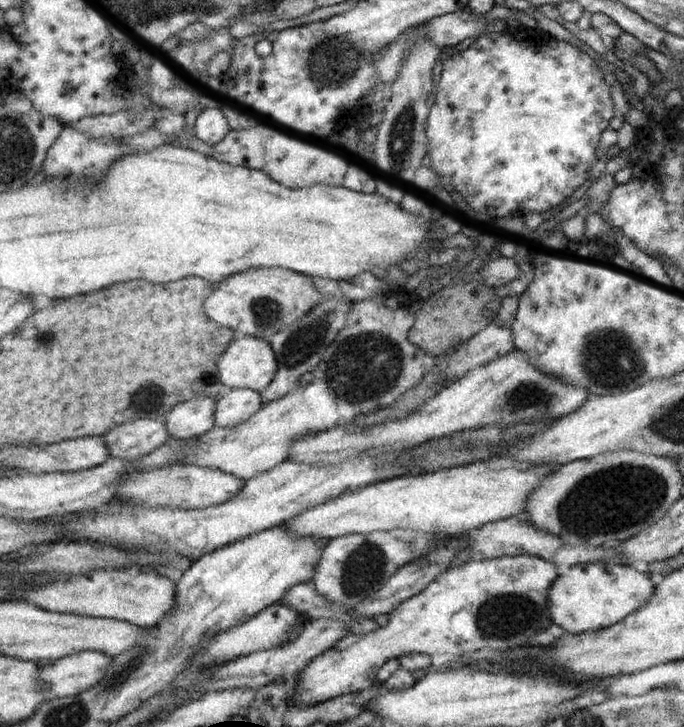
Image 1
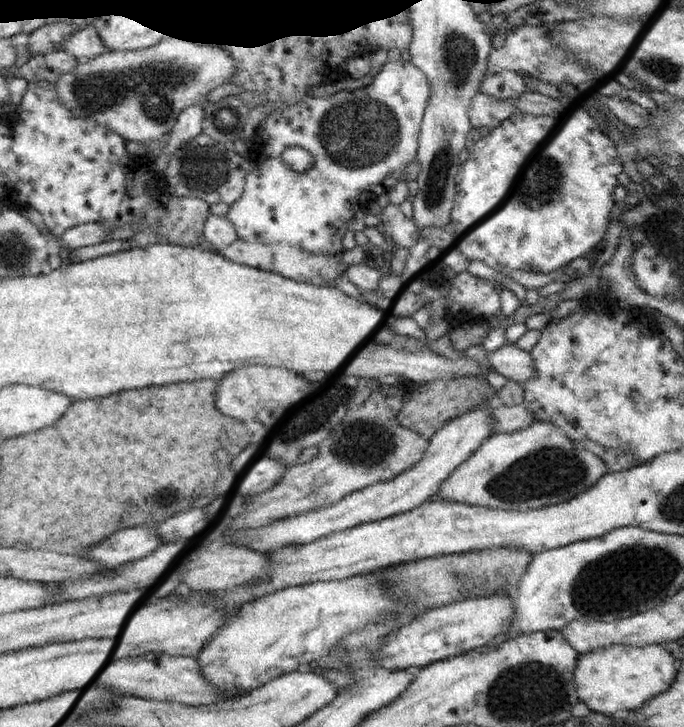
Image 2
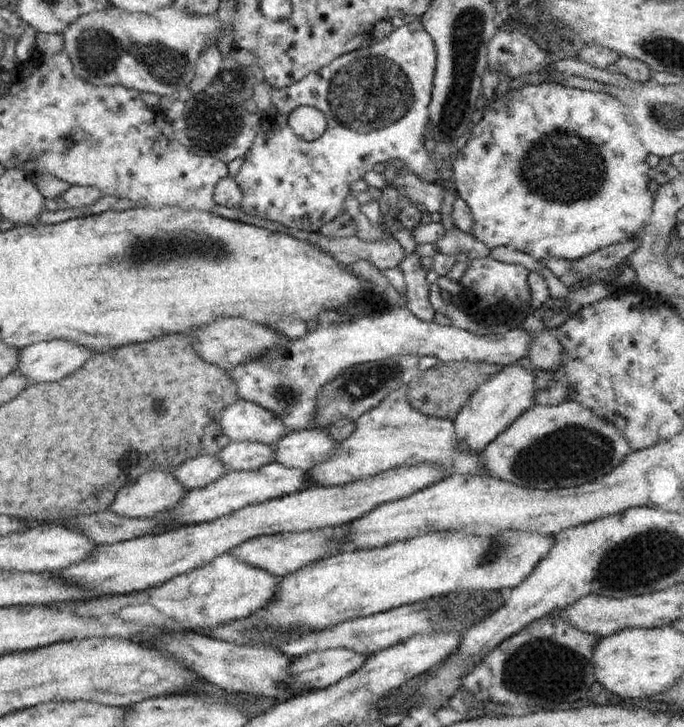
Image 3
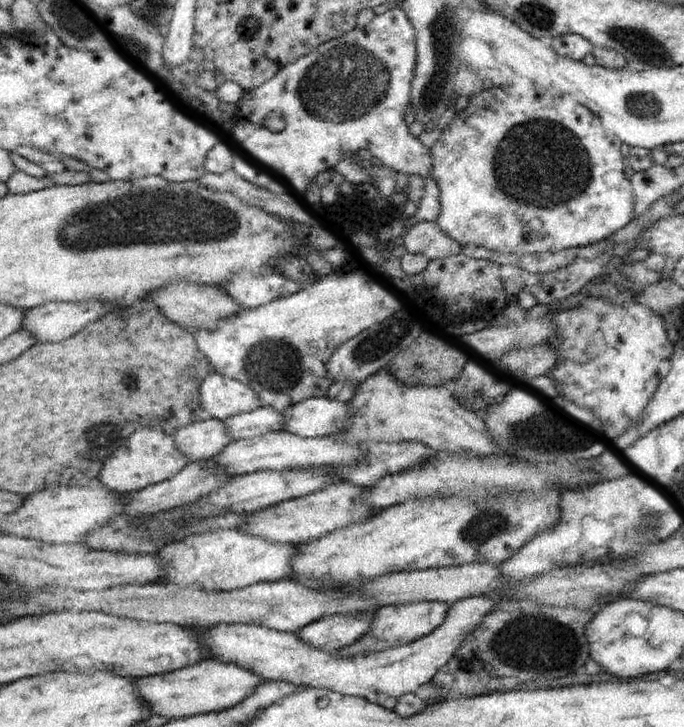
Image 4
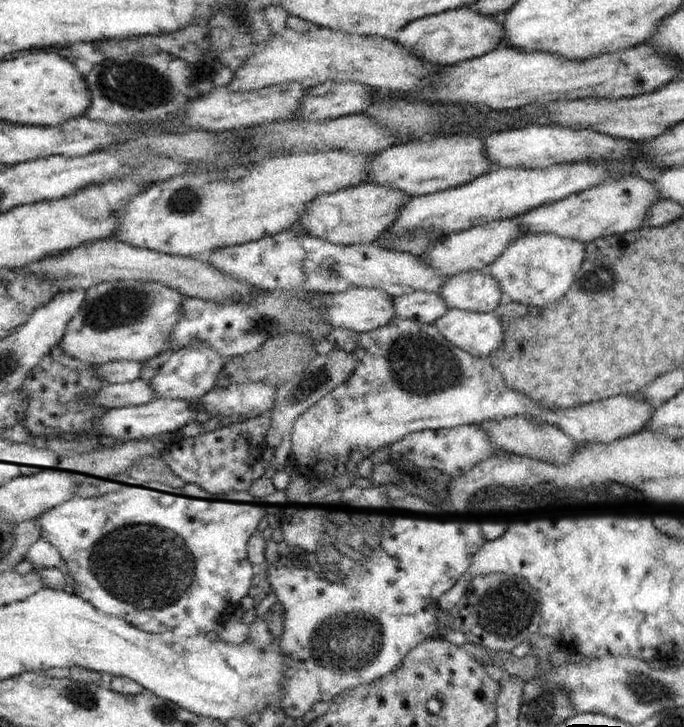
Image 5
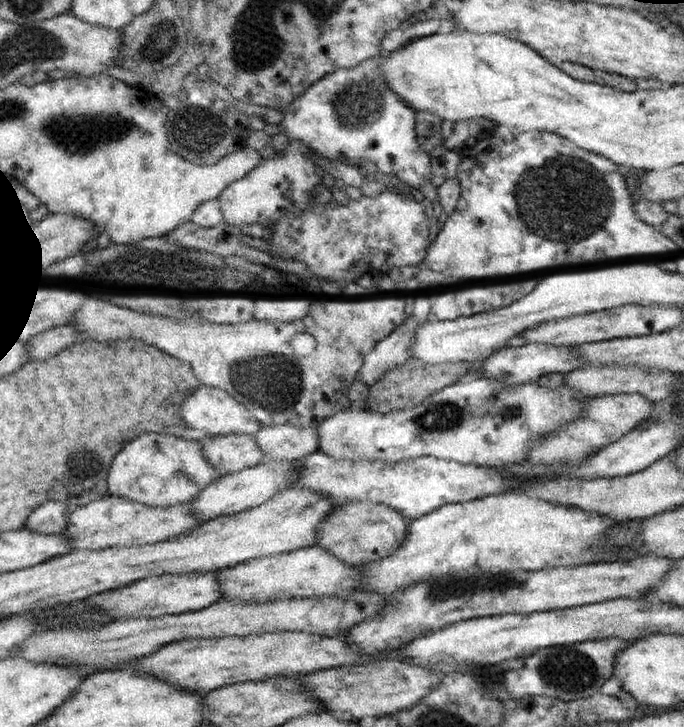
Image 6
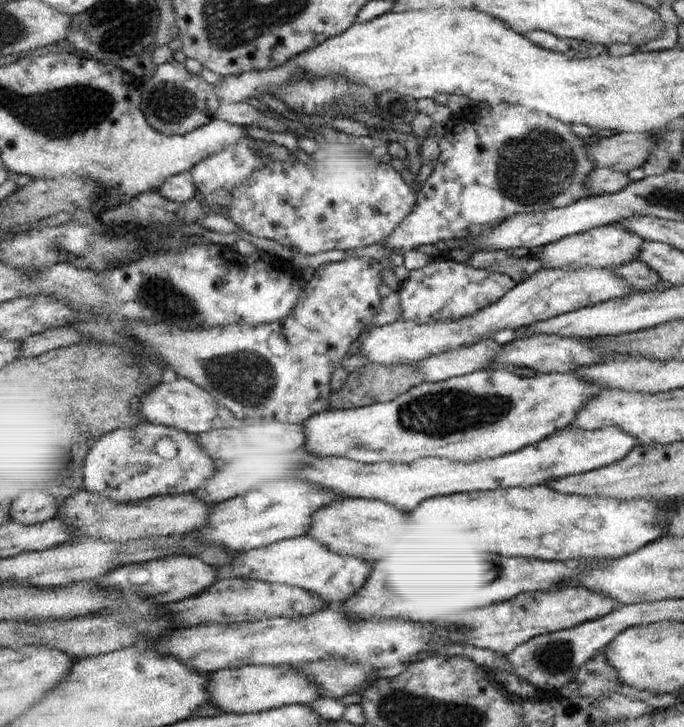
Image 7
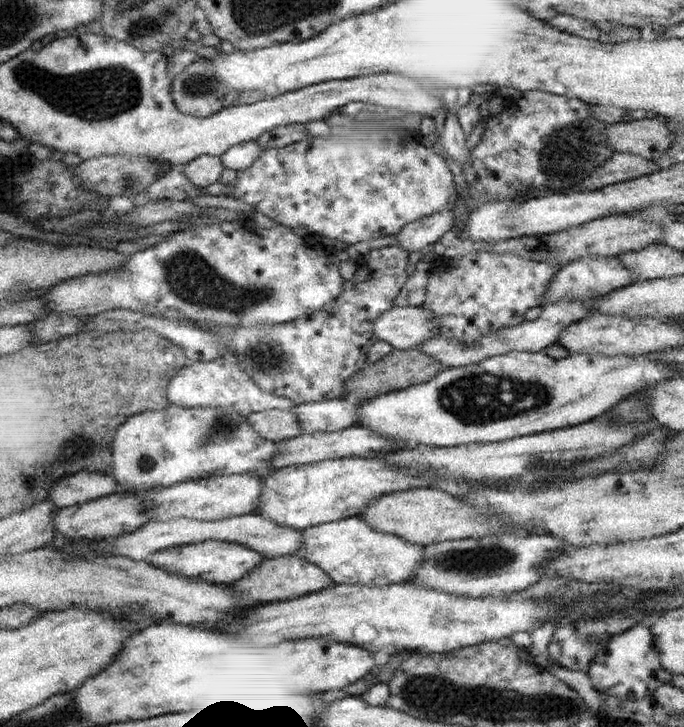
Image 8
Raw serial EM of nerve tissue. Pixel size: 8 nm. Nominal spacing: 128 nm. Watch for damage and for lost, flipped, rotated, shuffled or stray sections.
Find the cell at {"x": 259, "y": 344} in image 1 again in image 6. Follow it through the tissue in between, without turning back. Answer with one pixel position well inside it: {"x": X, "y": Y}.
{"x": 211, "y": 410}

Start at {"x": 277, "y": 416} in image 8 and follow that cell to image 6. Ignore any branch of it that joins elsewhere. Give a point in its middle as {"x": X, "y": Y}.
{"x": 232, "y": 453}

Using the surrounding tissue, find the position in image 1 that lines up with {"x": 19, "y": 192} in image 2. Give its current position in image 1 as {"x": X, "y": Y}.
{"x": 6, "y": 89}

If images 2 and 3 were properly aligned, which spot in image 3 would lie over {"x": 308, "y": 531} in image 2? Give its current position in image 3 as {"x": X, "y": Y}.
{"x": 332, "y": 511}

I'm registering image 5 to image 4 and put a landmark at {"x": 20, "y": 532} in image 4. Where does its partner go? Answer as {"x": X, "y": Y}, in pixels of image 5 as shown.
{"x": 661, "y": 184}

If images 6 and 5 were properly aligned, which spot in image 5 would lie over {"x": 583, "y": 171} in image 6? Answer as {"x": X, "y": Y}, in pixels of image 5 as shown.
{"x": 122, "y": 590}

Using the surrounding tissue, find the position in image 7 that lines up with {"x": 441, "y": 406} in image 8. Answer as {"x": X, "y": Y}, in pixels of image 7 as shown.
{"x": 408, "y": 422}

